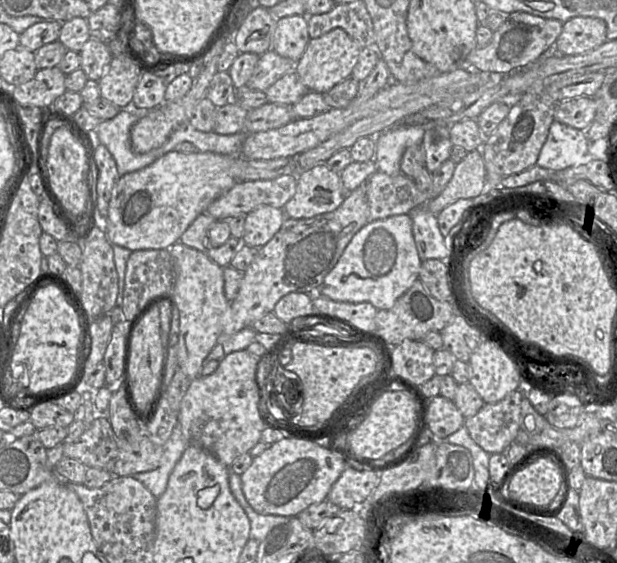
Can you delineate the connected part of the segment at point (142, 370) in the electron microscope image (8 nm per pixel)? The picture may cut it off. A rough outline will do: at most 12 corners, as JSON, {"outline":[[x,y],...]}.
{"outline":[[159,307],[133,331],[128,371],[143,415],[163,369]]}

